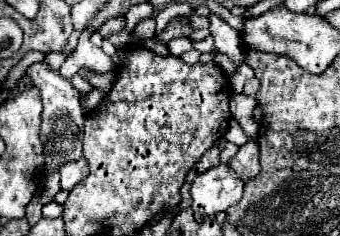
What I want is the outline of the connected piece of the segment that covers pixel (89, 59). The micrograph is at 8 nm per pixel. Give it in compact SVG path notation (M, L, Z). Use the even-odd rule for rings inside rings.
M85 30L81 36L79 36L79 44L77 44L77 48L75 48L75 52L65 60L65 64L61 66L61 74L65 76L65 78L71 78L73 74L77 74L77 70L79 68L89 68L89 70L93 70L93 72L97 72L97 74L107 74L107 72L111 72L113 70L113 60L111 60L111 56L107 56L99 46L93 46L91 42L89 42L89 36L91 36L93 32L89 32L89 30Z

